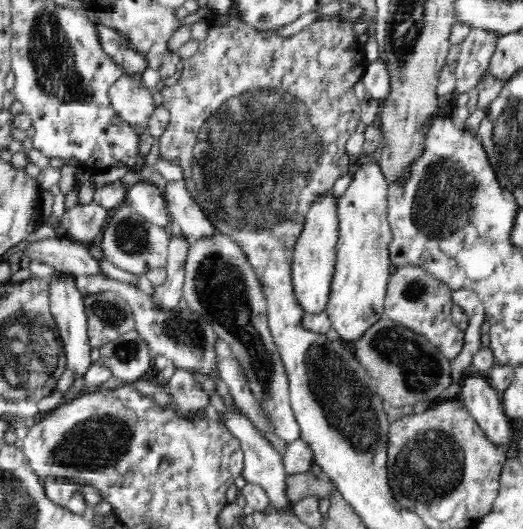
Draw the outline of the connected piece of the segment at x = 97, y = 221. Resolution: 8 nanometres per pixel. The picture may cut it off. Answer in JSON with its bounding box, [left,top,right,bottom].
[60,201,110,246]

